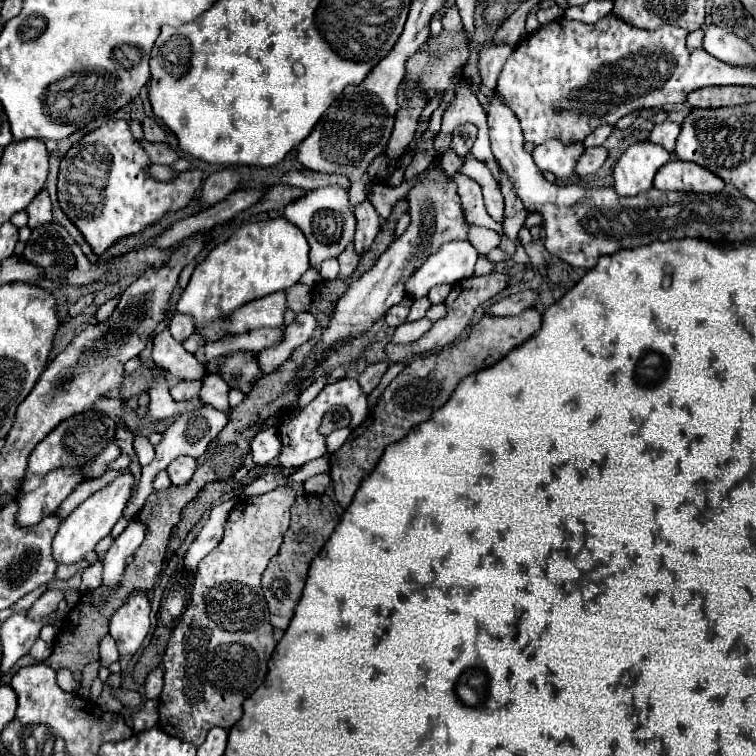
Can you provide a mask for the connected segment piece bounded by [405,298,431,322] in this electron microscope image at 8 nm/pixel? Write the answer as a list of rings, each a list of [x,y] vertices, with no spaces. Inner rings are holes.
[[[419,298],[419,300],[413,300],[413,306],[411,306],[411,312],[407,314],[405,322],[411,322],[411,320],[419,320],[419,318],[423,318],[429,306],[431,306],[429,298]]]

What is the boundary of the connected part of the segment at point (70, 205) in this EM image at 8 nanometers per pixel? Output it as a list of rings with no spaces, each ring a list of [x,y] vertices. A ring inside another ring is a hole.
[[[117,118],[83,136],[61,160],[57,180],[59,206],[97,256],[103,256],[121,238],[139,234],[159,222],[163,214],[183,210],[201,188],[201,170],[187,170],[169,182],[159,182],[149,176],[149,166],[151,160],[133,138],[129,124]]]

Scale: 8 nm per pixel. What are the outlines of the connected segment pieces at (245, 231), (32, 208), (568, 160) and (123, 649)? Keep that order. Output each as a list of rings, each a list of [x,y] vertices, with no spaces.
[[[285,218],[251,222],[241,226],[223,244],[215,246],[193,270],[191,280],[177,302],[177,310],[195,316],[195,324],[203,326],[229,316],[229,312],[241,308],[241,304],[247,304],[249,300],[291,288],[307,270],[309,244],[295,224]]]
[[[43,190],[41,194],[35,196],[33,204],[29,204],[29,208],[27,208],[27,214],[29,214],[29,224],[27,226],[31,230],[51,222],[51,200],[49,200],[47,190]]]
[[[547,140],[541,146],[535,146],[535,150],[531,152],[535,164],[539,166],[539,170],[549,170],[557,176],[557,180],[565,180],[569,176],[573,176],[573,168],[577,158],[583,154],[583,144],[569,144],[569,146],[561,146],[559,140]]]
[[[133,592],[117,612],[109,616],[109,634],[115,638],[119,654],[135,654],[149,632],[151,604],[145,592]]]

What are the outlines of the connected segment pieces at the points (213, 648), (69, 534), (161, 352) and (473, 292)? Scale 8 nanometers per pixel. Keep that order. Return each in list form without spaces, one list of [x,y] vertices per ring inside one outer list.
[[[279,486],[261,496],[241,498],[227,518],[223,540],[201,560],[195,572],[189,606],[173,628],[163,654],[165,686],[159,696],[159,728],[163,732],[201,746],[213,726],[229,730],[241,718],[241,704],[245,698],[249,698],[253,690],[263,684],[269,658],[275,650],[275,640],[261,590],[261,574],[283,542],[289,528],[289,508],[293,506],[295,496],[295,490],[289,486]]]
[[[127,468],[121,476],[117,476],[115,480],[111,480],[105,488],[97,490],[95,494],[91,494],[85,502],[81,502],[59,526],[57,534],[55,534],[55,540],[53,540],[53,558],[59,562],[59,564],[73,564],[73,562],[79,562],[83,560],[83,556],[87,552],[91,552],[95,548],[95,544],[109,536],[111,528],[117,524],[117,520],[121,518],[121,512],[125,508],[125,504],[129,502],[131,498],[131,492],[133,492],[133,484],[135,484],[135,478],[131,474],[131,470]]]
[[[163,330],[153,338],[151,358],[157,368],[167,370],[181,380],[195,380],[205,372],[205,366],[201,366],[193,354],[189,354],[181,344],[177,344],[169,330]]]
[[[491,272],[487,276],[473,276],[473,278],[467,278],[467,280],[461,280],[453,286],[451,294],[447,296],[445,304],[449,308],[447,316],[443,320],[437,320],[431,328],[431,332],[427,332],[421,340],[417,342],[411,342],[411,344],[394,344],[389,342],[385,348],[384,352],[387,354],[387,360],[389,362],[403,362],[403,360],[411,360],[413,356],[417,354],[423,354],[423,352],[433,352],[433,350],[439,350],[447,344],[451,344],[455,338],[459,338],[463,334],[463,330],[469,326],[471,318],[473,318],[473,312],[479,304],[491,300],[495,294],[499,294],[501,290],[507,288],[507,282],[509,282],[509,276],[507,274],[497,274],[497,272]]]

